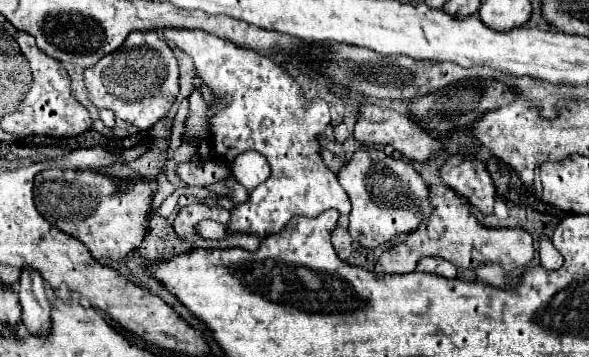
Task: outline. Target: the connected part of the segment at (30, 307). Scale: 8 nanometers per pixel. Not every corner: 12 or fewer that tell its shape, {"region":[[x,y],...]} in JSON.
{"region":[[25,268],[19,282],[23,324],[49,334],[51,302],[43,278]]}

